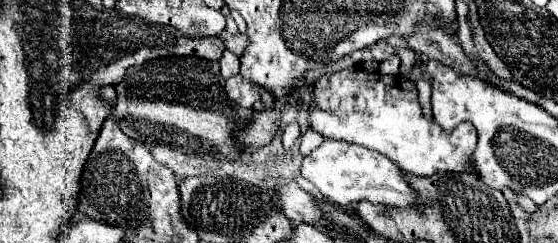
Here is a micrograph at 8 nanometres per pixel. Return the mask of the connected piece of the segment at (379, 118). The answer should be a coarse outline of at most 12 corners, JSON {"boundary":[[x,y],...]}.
{"boundary":[[323,76],[311,130],[415,176],[475,172],[475,126],[445,132],[415,84]]}

